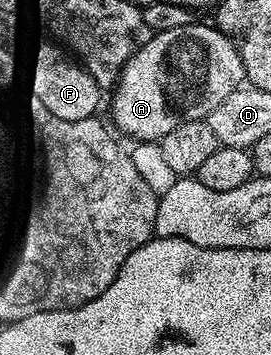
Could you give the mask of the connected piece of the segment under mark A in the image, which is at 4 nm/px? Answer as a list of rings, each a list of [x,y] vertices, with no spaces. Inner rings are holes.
[[[193,21],[181,29],[154,32],[150,41],[120,71],[119,82],[113,88],[115,100],[111,103],[111,111],[115,114],[116,125],[125,134],[132,135],[133,140],[158,141],[185,121],[206,119],[229,93],[244,86],[243,61],[235,42],[224,31],[207,23]]]

